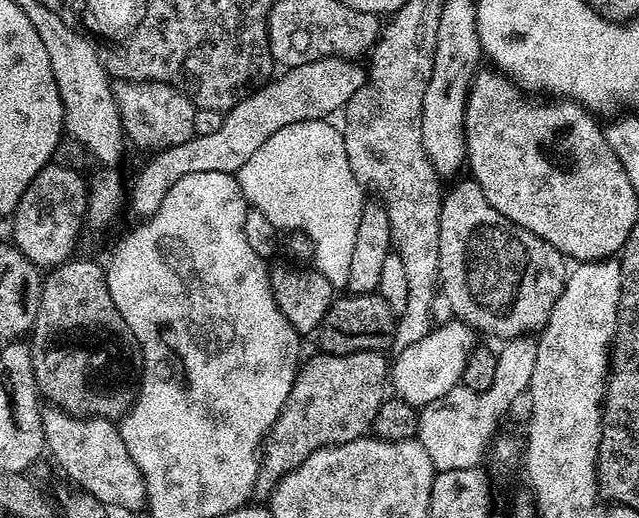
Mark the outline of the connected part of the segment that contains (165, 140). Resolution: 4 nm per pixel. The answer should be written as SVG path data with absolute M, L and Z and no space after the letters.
M114 79L113 97L121 115L121 125L126 137L137 144L154 144L154 149L179 146L195 135L197 108L192 100L171 84L161 80Z

